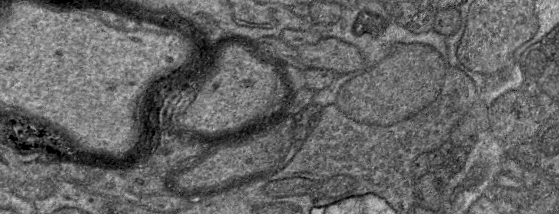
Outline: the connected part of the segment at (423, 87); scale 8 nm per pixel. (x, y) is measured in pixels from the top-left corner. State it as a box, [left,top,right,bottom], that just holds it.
[335,43,447,126]

